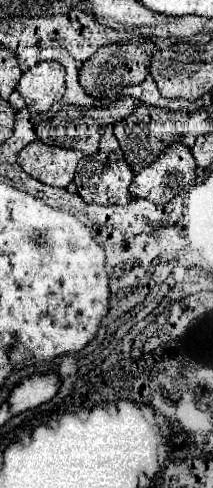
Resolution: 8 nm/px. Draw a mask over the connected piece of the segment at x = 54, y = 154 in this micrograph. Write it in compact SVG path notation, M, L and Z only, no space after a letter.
M42 141L30 143L18 155L20 167L30 177L52 187L66 187L74 179L74 169L80 159L80 151L50 147Z

